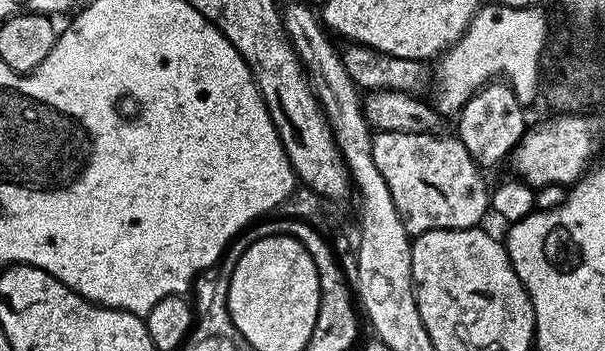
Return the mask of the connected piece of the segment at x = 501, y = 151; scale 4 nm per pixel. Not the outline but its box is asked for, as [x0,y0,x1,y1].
[455,82,527,170]

